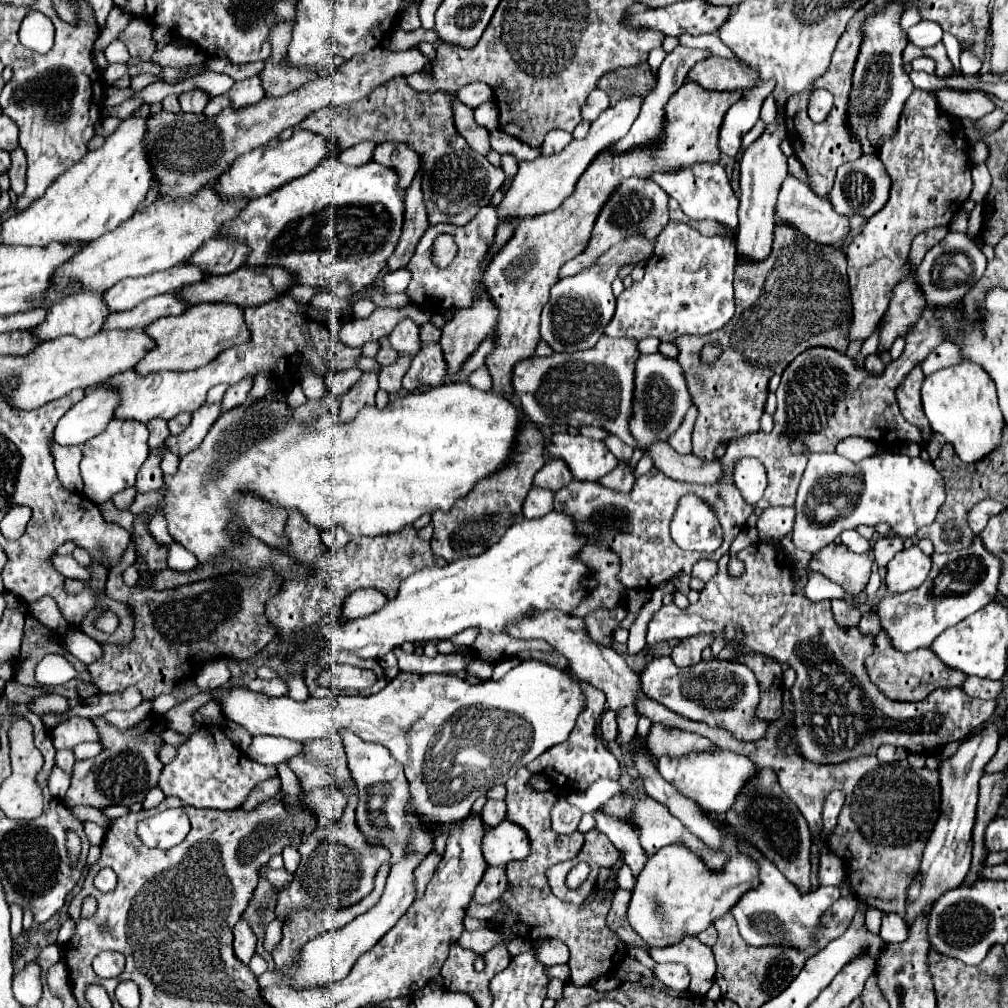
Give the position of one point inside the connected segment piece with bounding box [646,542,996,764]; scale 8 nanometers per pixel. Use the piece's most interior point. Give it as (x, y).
(841, 714)

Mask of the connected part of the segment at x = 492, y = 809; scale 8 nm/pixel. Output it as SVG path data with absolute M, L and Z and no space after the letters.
M488 800L480 812L482 820L490 826L498 826L504 820L506 814L506 802L504 800Z

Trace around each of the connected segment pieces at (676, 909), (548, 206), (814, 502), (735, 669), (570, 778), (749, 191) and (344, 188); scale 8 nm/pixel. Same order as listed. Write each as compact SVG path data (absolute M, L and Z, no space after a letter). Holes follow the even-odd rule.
M680 844L662 848L646 862L644 872L636 878L628 906L630 926L648 946L664 948L678 944L682 936L696 936L714 924L718 916L730 912L730 908L738 902L738 896L742 896L746 888L754 888L754 884L758 884L756 876L758 868L754 868L752 860L738 856L738 852L734 852L734 860L726 864L726 872L710 874L702 860L694 858L694 852L688 848L682 848Z
M632 96L632 98L620 100L614 106L606 108L590 124L590 130L588 130L584 140L572 140L560 154L556 154L556 164L550 164L552 158L548 158L548 156L540 156L538 160L520 164L518 174L514 176L514 182L512 182L510 190L506 192L506 196L502 198L500 206L496 208L498 220L512 222L512 220L522 220L526 216L546 214L546 212L558 208L562 204L562 198L566 198L566 196L570 196L570 192L574 192L574 184L578 182L582 172L590 166L590 162L598 154L608 150L612 144L616 144L630 130L632 122L640 114L640 108L642 108L642 98L640 96Z
M836 452L810 454L794 502L796 518L792 542L798 550L814 554L834 542L844 530L856 530L862 524L876 526L880 522L888 522L896 536L910 538L918 528L934 522L944 498L944 480L940 472L932 462L920 458L886 452L852 462ZM822 502L826 502L826 524L816 524Z
M670 656L654 658L640 674L642 692L666 708L690 720L722 726L742 740L758 740L766 732L766 724L754 718L754 708L760 700L756 676L742 676L750 672L746 666L732 666L728 662L700 662L694 668L678 668Z
M586 684L586 712L582 712L582 716L578 716L578 722L576 722L570 738L566 742L546 750L542 756L538 756L538 760L528 764L526 768L532 774L546 776L552 784L556 784L562 790L586 790L590 784L594 784L600 778L618 780L620 778L620 764L604 748L604 742L596 734L598 718L604 710L604 704L606 704L606 698L602 696L602 692L598 692L594 686Z
M784 110L778 112L780 126L768 126L766 132L752 142L740 160L740 210L738 210L738 258L744 262L762 262L772 252L774 240L774 208L778 190L788 176L786 156L782 156L780 142L786 138L784 132Z
M334 158L322 160L306 176L294 178L278 190L254 198L246 208L226 222L218 236L244 242L250 252L246 266L282 266L286 268L296 284L316 286L320 292L328 292L340 282L350 282L352 294L372 284L382 268L386 268L388 256L394 252L404 220L404 202L396 190L398 178L392 168L382 168L378 162L352 168Z

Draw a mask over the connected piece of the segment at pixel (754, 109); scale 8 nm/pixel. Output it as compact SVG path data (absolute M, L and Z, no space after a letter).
M760 80L728 110L720 130L720 150L726 156L730 158L738 156L742 136L756 124L760 116L760 106L772 94L774 86L776 86L774 80Z

